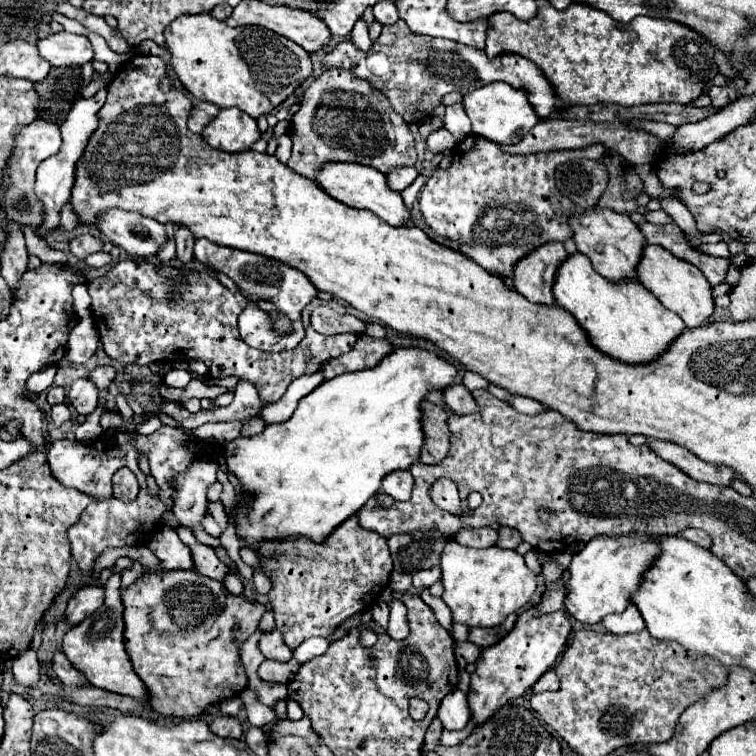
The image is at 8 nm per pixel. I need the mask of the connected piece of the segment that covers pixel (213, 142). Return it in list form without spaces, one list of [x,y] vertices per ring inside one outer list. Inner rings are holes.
[[[229,107],[221,109],[201,135],[213,149],[239,153],[251,149],[251,145],[261,137],[261,131],[253,117],[237,107]]]

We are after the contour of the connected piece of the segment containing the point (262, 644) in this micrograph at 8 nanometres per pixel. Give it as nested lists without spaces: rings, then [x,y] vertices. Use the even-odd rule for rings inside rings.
[[[277,629],[269,631],[269,633],[263,633],[261,639],[259,639],[259,649],[261,653],[265,655],[265,659],[271,659],[271,661],[279,661],[279,663],[287,663],[291,659],[291,649],[285,645],[281,633]]]

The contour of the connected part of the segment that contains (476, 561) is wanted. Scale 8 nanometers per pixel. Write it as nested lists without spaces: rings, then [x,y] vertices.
[[[449,541],[441,555],[441,583],[445,587],[441,599],[453,613],[453,621],[469,627],[497,627],[509,613],[521,609],[535,593],[535,573],[525,565],[523,555],[517,551],[489,547],[469,549]]]

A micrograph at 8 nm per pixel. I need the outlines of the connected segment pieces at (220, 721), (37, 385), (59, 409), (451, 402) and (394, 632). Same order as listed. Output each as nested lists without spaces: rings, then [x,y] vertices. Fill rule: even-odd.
[[[215,717],[211,721],[211,729],[221,737],[239,739],[243,735],[243,727],[241,727],[239,719],[235,719],[235,717]]]
[[[45,367],[37,373],[33,373],[33,377],[29,377],[27,381],[27,389],[29,393],[41,393],[41,391],[47,391],[51,385],[53,385],[53,377],[55,377],[55,371],[57,367]]]
[[[59,403],[59,405],[53,405],[53,407],[51,407],[51,419],[53,419],[53,423],[59,427],[63,421],[73,419],[73,413],[71,413],[71,409],[69,409],[65,403]]]
[[[461,383],[451,385],[449,389],[445,389],[443,391],[443,397],[445,397],[447,405],[453,409],[453,413],[457,413],[457,415],[471,415],[471,413],[477,413],[479,411],[479,405],[477,405],[475,397]]]
[[[395,599],[391,603],[391,617],[389,617],[389,629],[387,633],[393,639],[405,639],[409,635],[409,621],[407,621],[407,607],[403,601]]]

